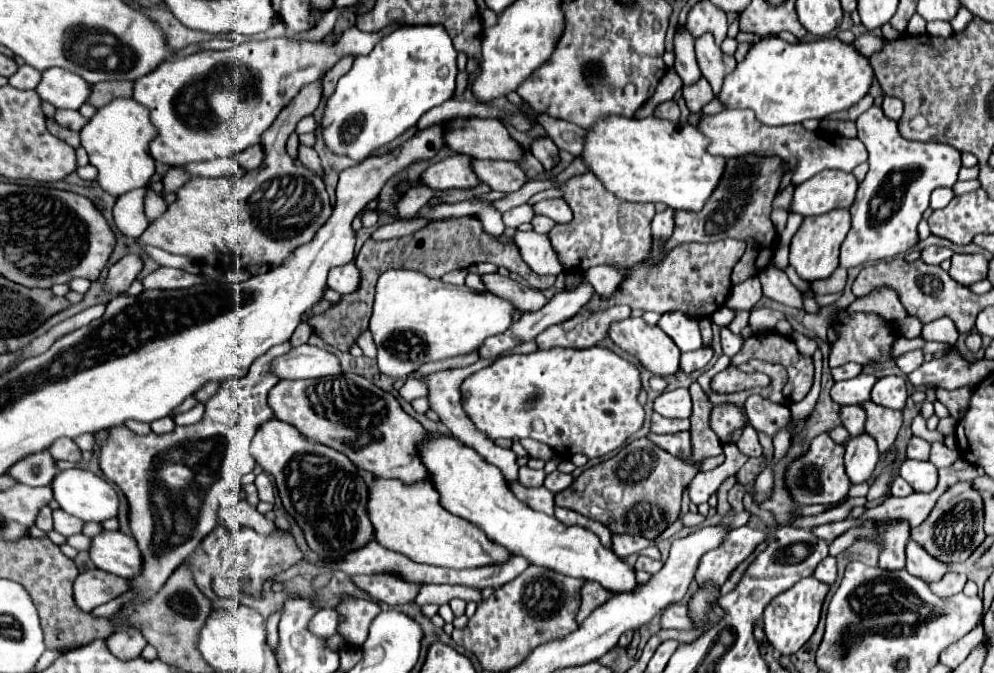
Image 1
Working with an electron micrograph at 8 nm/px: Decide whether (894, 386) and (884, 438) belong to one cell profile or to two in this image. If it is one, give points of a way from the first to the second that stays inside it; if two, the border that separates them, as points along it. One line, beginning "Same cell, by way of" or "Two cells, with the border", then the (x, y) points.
Two cells, with the border (871, 400), (873, 400), (877, 405), (886, 407), (887, 409), (894, 409), (895, 411), (902, 412)

